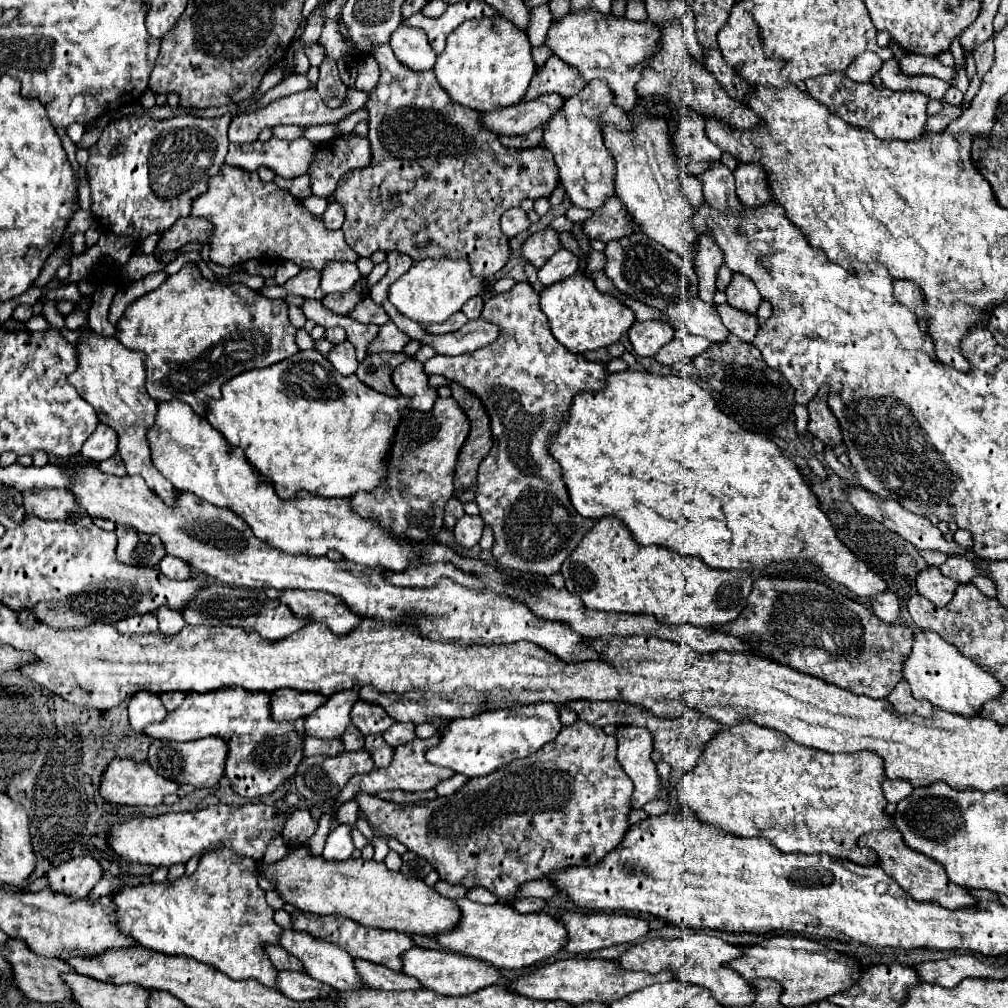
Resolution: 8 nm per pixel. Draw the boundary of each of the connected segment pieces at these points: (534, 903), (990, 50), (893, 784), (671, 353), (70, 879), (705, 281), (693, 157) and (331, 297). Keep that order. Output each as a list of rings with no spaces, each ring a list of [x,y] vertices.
[[[521,898],[521,900],[517,900],[517,902],[513,904],[513,908],[515,908],[517,912],[521,912],[521,914],[539,912],[539,910],[543,910],[543,906],[545,906],[545,900],[541,900],[541,898]]]
[[[993,36],[989,38],[989,42],[983,42],[983,46],[975,48],[975,64],[977,64],[977,74],[987,74],[991,70],[995,59],[995,44],[993,44]]]
[[[885,780],[883,782],[883,792],[885,792],[885,798],[889,800],[889,802],[901,802],[907,794],[911,794],[911,784],[907,782],[907,780]]]
[[[683,334],[679,338],[673,338],[671,342],[667,342],[667,346],[663,346],[657,354],[655,360],[659,364],[671,366],[675,362],[681,362],[685,358],[692,359],[693,356],[701,354],[705,348],[709,346],[707,338],[703,336],[693,336],[693,334]]]
[[[79,856],[47,872],[47,878],[49,890],[71,898],[87,898],[93,886],[103,878],[103,868],[93,856]]]
[[[709,232],[701,234],[697,240],[697,258],[695,258],[695,272],[699,276],[699,298],[711,306],[715,306],[715,276],[719,266],[723,264],[723,250],[713,240]]]
[[[687,110],[680,117],[677,131],[673,134],[676,154],[682,159],[685,170],[693,176],[707,168],[707,162],[719,162],[721,150],[705,134],[705,118]]]
[[[349,290],[343,294],[325,294],[321,304],[327,306],[327,310],[333,310],[335,314],[347,314],[355,308],[355,304],[363,298],[363,292]]]

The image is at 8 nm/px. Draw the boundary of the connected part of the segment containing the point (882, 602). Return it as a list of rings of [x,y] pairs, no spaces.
[[[881,592],[871,598],[871,610],[877,614],[877,618],[881,622],[895,624],[899,618],[899,612],[901,612],[901,604],[893,592]]]

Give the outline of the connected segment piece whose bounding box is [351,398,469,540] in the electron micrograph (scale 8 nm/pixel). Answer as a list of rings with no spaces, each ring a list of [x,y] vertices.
[[[437,398],[431,412],[419,412],[408,409],[403,414],[403,420],[395,432],[395,442],[391,448],[391,476],[383,486],[377,490],[365,494],[359,492],[351,498],[351,508],[357,514],[363,514],[363,518],[373,518],[381,526],[389,528],[395,534],[405,534],[413,540],[431,540],[435,534],[443,528],[443,506],[453,496],[453,476],[455,466],[459,460],[459,450],[463,448],[463,442],[467,438],[469,422],[463,410],[459,410],[457,402],[453,398]]]

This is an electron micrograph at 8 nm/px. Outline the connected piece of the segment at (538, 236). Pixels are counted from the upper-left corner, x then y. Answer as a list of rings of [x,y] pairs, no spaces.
[[[547,228],[541,232],[531,234],[523,244],[521,244],[521,256],[525,262],[533,264],[535,268],[541,268],[557,250],[559,250],[559,236],[555,230]]]

